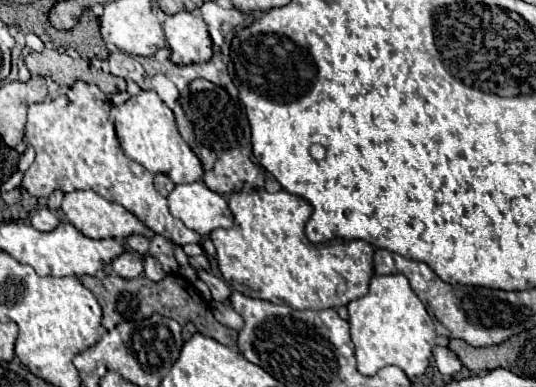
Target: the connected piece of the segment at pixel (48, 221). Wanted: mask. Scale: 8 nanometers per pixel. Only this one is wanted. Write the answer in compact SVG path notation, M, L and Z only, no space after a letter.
M38 207L32 211L30 215L30 223L38 229L38 231L52 231L58 227L60 219L56 217L54 211L50 211L48 207Z

